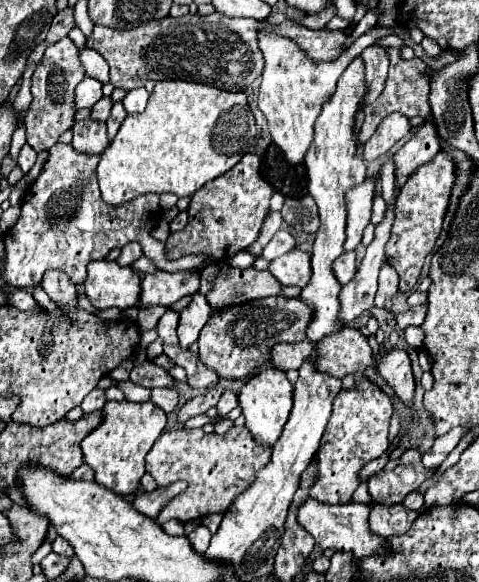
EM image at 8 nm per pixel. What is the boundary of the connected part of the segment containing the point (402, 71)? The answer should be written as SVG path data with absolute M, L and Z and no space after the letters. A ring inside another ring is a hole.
M386 47L386 53L388 53L390 62L388 77L380 99L376 99L372 105L364 107L366 119L364 119L364 125L362 125L362 139L360 139L360 143L366 143L368 137L376 131L376 127L390 113L398 111L398 113L406 115L408 119L416 117L416 115L420 115L422 119L428 119L428 115L430 115L430 105L428 105L428 91L430 91L430 87L428 87L428 65L420 57L414 57L410 61L402 59L400 49L396 49L396 47Z

